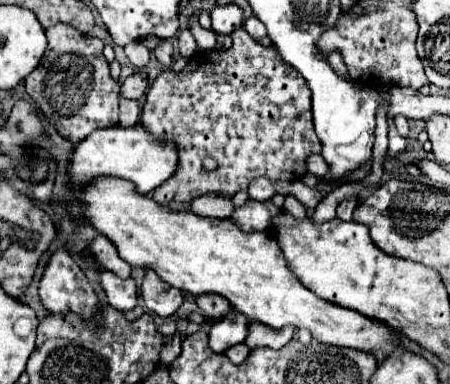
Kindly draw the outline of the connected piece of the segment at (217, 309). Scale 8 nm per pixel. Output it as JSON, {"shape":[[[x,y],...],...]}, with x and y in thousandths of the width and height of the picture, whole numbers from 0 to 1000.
{"shape":[[[449,766],[449,771],[436,776],[436,792],[440,792],[444,813],[458,828],[471,828],[471,833],[498,828],[516,807],[516,792],[484,766]]]}

